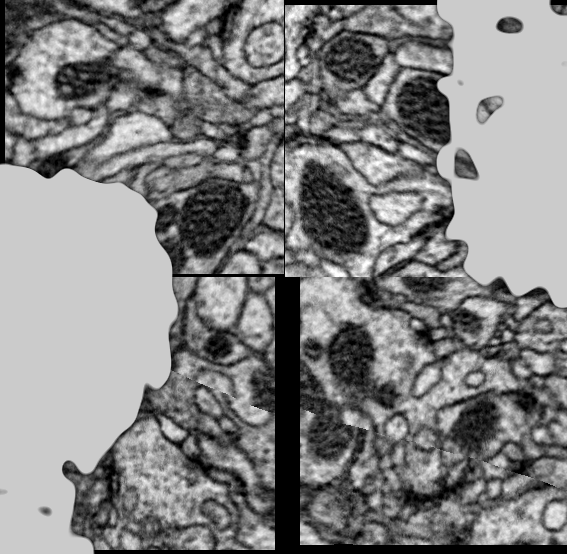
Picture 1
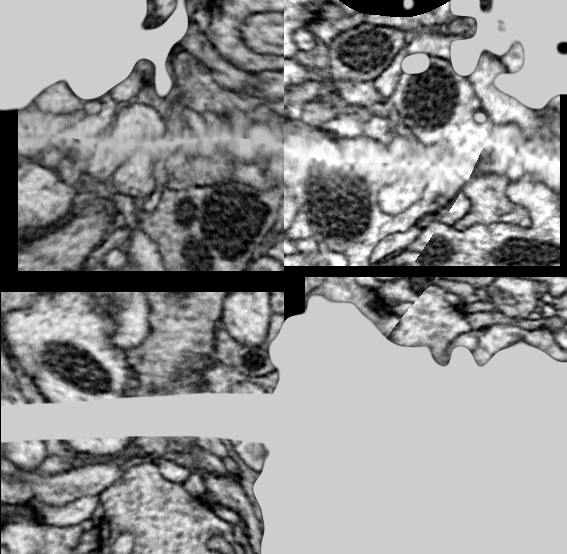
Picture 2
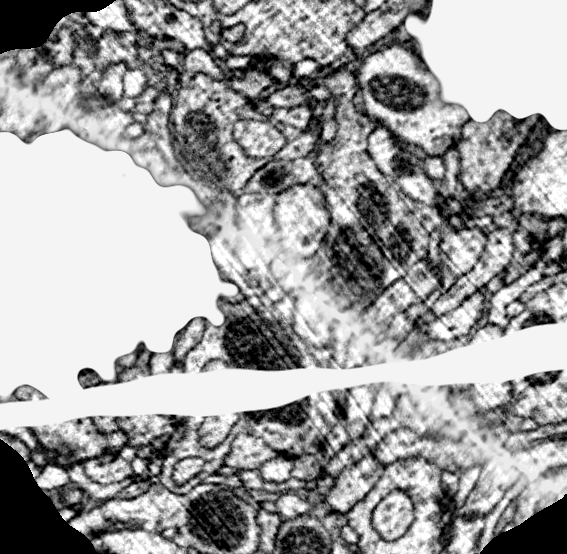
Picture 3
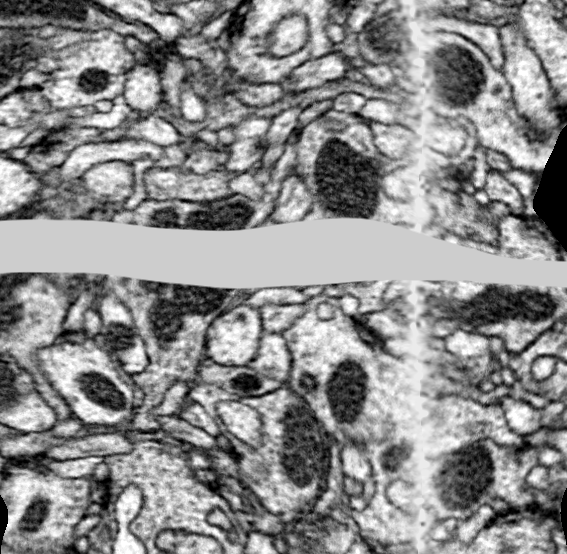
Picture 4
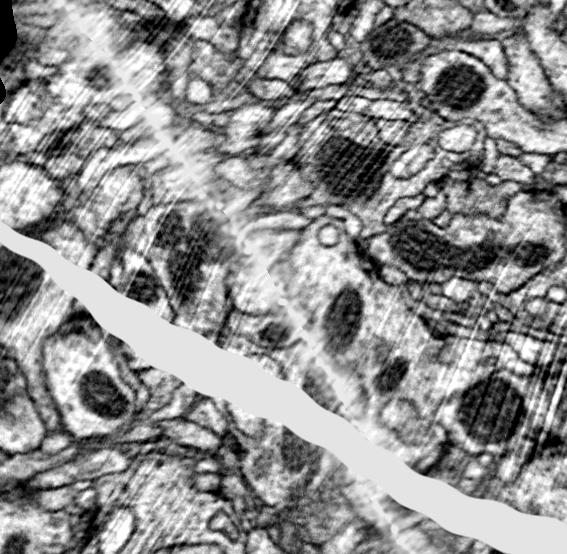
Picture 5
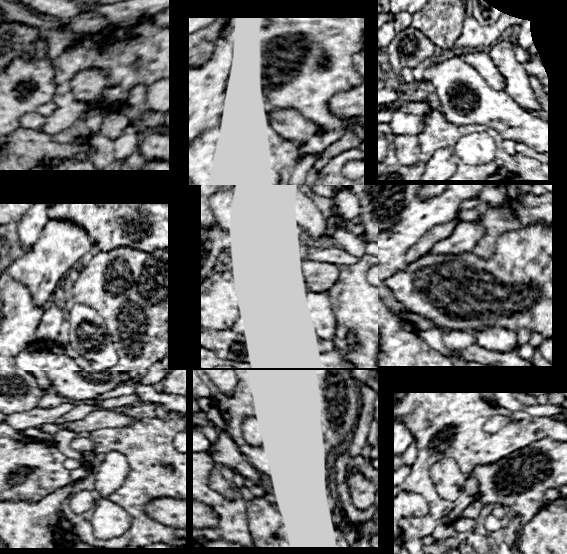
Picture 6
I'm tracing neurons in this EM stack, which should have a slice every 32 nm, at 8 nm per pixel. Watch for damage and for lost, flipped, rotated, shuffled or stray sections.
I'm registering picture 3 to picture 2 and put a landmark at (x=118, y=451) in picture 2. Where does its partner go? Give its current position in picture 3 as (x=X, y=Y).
(x=363, y=61)

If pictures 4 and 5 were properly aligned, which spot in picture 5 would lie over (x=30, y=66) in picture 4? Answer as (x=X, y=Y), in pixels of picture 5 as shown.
(x=33, y=57)

